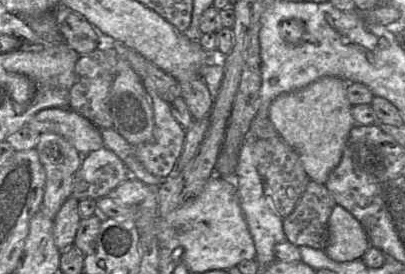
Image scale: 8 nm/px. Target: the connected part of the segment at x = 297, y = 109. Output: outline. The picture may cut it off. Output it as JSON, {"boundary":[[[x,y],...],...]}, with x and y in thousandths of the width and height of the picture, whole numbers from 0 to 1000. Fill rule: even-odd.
{"boundary":[[[832,277],[795,281],[743,325],[689,347],[674,365],[664,394],[664,434],[677,456],[677,464],[684,471],[689,493],[736,558],[748,595],[748,606],[753,613],[753,624],[758,628],[765,653],[790,672],[800,672],[800,675],[805,672],[812,650],[812,639],[840,595],[847,566],[847,551],[852,544],[852,533],[862,500],[862,485],[872,467],[872,460],[879,453],[867,409],[872,383],[864,376],[857,354],[859,307],[862,299]]]}

